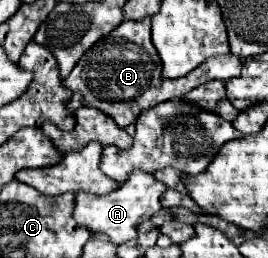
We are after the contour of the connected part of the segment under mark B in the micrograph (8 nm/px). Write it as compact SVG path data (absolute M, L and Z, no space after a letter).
M143 18L135 22L121 22L113 32L109 32L105 38L101 38L87 50L75 64L71 74L63 80L63 86L73 94L67 100L65 108L73 112L79 106L91 106L111 116L121 128L127 128L137 120L137 116L143 110L157 106L165 100L185 96L187 90L191 90L201 82L205 84L213 78L229 80L239 72L241 72L241 58L229 54L205 60L203 72L197 78L185 76L175 80L161 80L161 60L151 44L151 20Z

